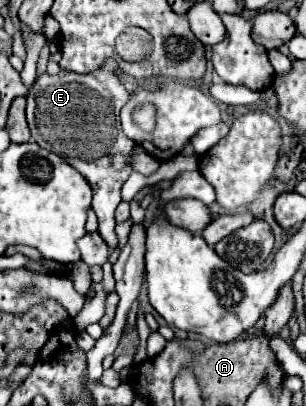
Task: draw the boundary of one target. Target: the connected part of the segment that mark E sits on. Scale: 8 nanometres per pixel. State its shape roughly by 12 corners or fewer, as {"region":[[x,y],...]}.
{"region":[[107,59],[83,75],[43,73],[27,95],[33,141],[89,181],[99,235],[127,175],[109,163],[135,145],[129,93]]}

